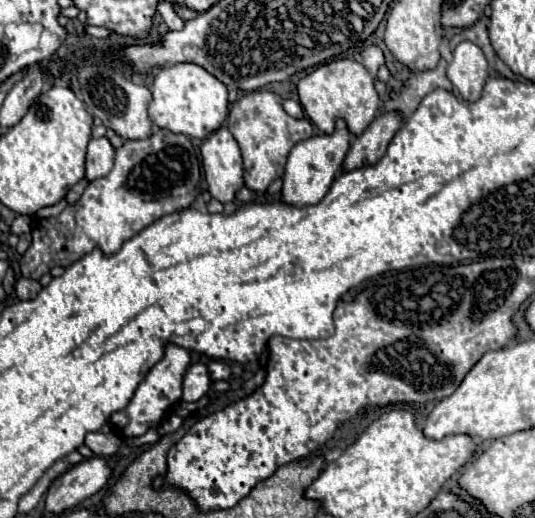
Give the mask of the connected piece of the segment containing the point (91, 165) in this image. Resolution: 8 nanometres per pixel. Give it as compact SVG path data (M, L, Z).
M106 137L90 139L88 155L86 155L86 179L94 181L110 173L114 161L114 147Z

